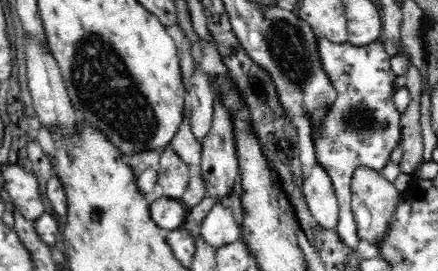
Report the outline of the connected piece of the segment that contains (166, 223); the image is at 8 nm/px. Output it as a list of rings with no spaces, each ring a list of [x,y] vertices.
[[[163,196],[150,204],[149,211],[156,226],[167,232],[183,228],[188,208],[180,199]]]

